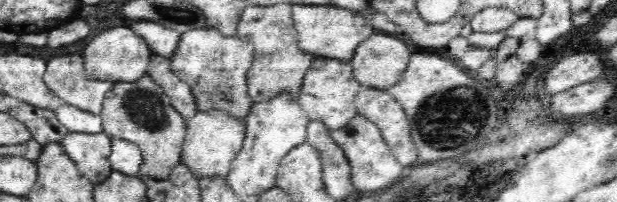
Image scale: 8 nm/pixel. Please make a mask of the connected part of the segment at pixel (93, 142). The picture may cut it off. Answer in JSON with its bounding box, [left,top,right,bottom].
[59,132,114,184]

